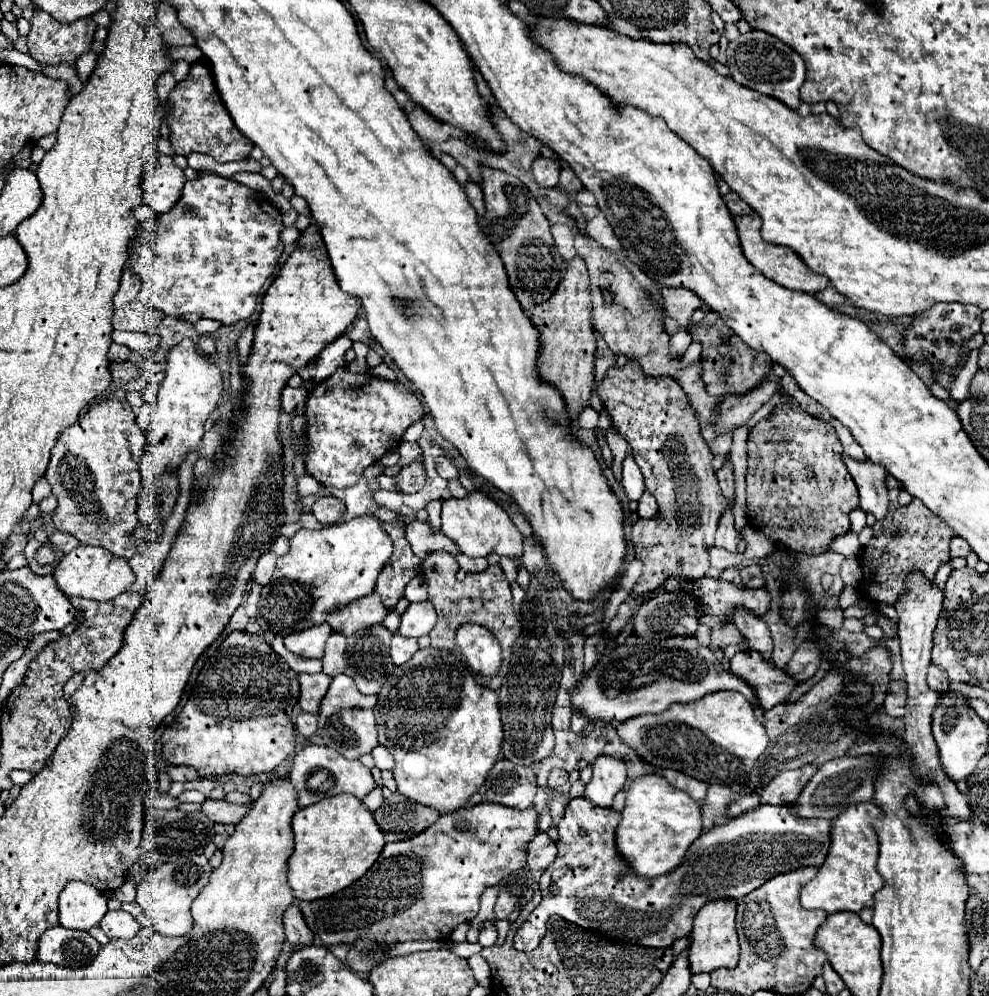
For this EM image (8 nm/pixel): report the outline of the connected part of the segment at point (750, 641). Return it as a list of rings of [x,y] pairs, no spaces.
[[[737,611],[735,625],[741,631],[743,639],[747,641],[747,647],[751,651],[757,651],[765,661],[771,661],[773,641],[771,641],[771,635],[769,635],[765,621],[755,619],[755,615],[747,615],[747,611]]]

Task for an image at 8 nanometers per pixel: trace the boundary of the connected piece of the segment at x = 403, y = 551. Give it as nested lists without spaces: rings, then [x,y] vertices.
[[[397,515],[395,523],[383,523],[383,531],[393,541],[393,555],[381,569],[377,577],[375,591],[381,595],[383,605],[387,609],[393,609],[399,599],[403,597],[405,585],[417,575],[417,569],[421,569],[421,559],[411,551],[407,539],[405,539],[405,525],[409,525],[411,519],[405,515]]]

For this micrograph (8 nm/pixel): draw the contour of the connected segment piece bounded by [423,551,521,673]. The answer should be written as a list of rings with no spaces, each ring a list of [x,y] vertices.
[[[437,551],[423,559],[423,577],[429,589],[429,601],[437,611],[437,625],[429,633],[431,647],[435,649],[453,649],[455,647],[455,631],[465,623],[477,623],[489,629],[503,647],[503,673],[509,667],[511,645],[521,635],[521,623],[513,609],[513,597],[509,589],[509,581],[503,573],[501,563],[487,567],[481,573],[465,573],[457,559],[451,553]]]

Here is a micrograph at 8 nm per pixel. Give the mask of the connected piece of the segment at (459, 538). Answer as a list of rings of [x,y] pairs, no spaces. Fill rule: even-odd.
[[[469,493],[463,499],[447,499],[443,501],[441,511],[441,531],[449,535],[451,541],[459,545],[459,549],[469,557],[487,557],[489,553],[505,555],[505,557],[521,557],[523,554],[523,535],[513,525],[509,515],[491,501],[485,493]],[[509,537],[509,539],[501,539]]]

